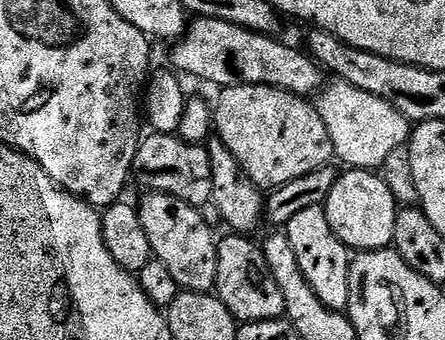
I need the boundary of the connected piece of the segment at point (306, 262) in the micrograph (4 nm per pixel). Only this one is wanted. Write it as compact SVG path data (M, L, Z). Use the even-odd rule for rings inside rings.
M323 206L304 209L286 225L286 234L292 252L299 261L300 268L312 288L318 293L318 297L332 311L344 311L347 303L351 304L354 299L354 255L353 252L336 235L330 221L328 212Z

